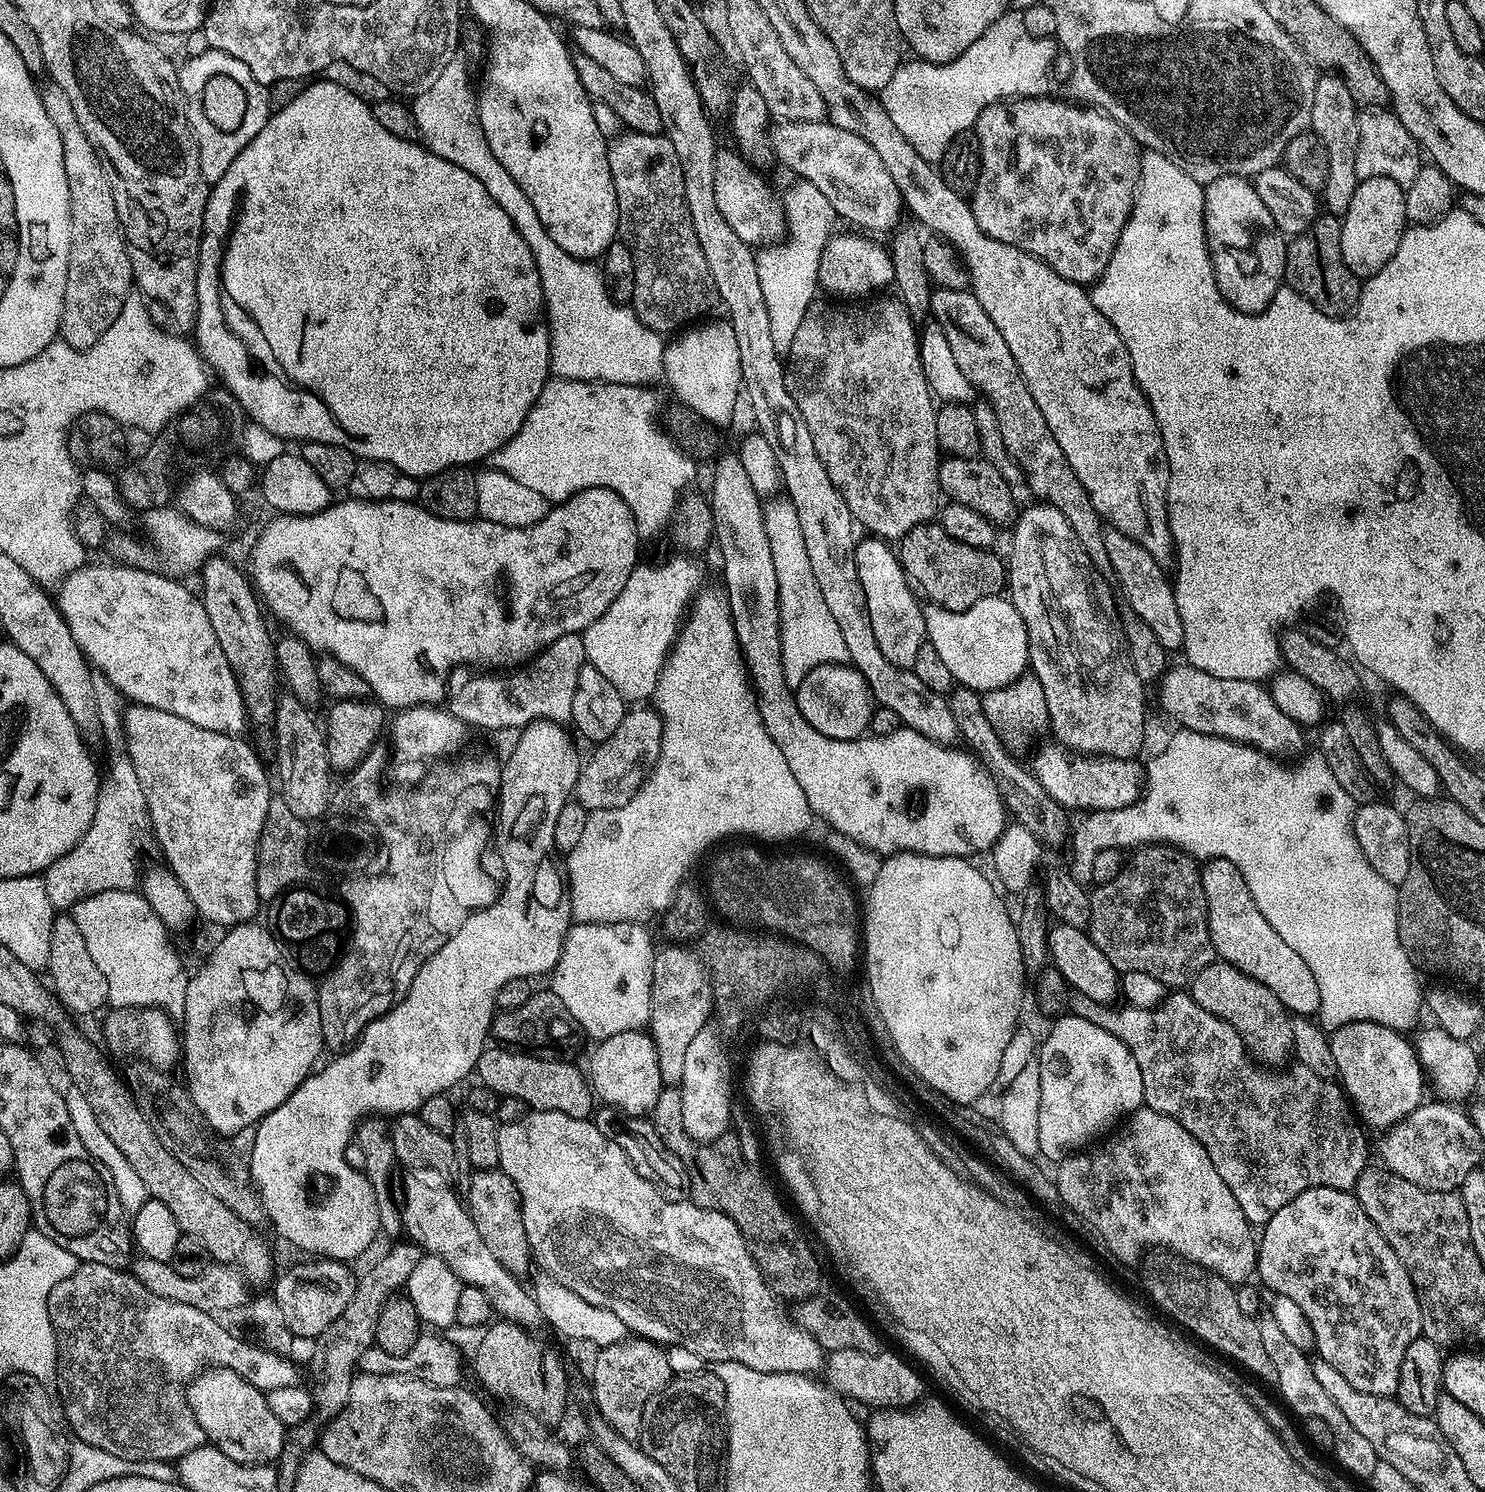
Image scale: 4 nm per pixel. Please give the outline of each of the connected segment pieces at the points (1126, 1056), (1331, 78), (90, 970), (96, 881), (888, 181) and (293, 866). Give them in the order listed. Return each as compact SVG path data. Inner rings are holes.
M1071 1014L1053 1019L1051 1024L1048 1037L1038 1048L1042 1090L1042 1102L1038 1106L1038 1146L1043 1159L1059 1162L1111 1133L1144 1104L1144 1091L1138 1062L1110 1030Z
M1324 74L1314 86L1314 106L1310 110L1312 123L1310 131L1326 146L1326 158L1330 162L1330 174L1326 174L1326 186L1322 193L1324 204L1331 215L1342 218L1346 210L1350 210L1350 202L1354 199L1354 190L1358 183L1356 174L1356 155L1358 154L1358 126L1360 118L1358 106L1354 98L1350 98L1350 90L1335 74Z
M60 914L55 917L46 972L52 975L50 987L56 999L67 1011L69 1008L72 1012L96 1012L103 1004L109 1003L106 974L102 974L94 958L90 958L86 938L82 938L82 930L78 930L78 922L74 922L71 915Z
M94 816L90 822L90 829L86 830L78 845L74 850L67 852L63 858L52 863L51 866L42 874L45 890L48 898L56 910L68 910L78 903L85 900L88 896L102 893L106 890L126 889L131 891L138 882L140 870L136 868L136 850L134 844L134 828L137 825L134 816Z
M781 120L769 127L768 141L777 161L781 165L784 163L793 172L793 177L814 182L814 186L826 194L837 217L844 219L845 216L850 223L860 227L857 229L868 234L876 234L872 233L876 231L891 233L897 227L902 197L898 186L894 186L894 178L890 178L882 158L874 154L870 142L862 142L858 134L850 134L850 130L842 130L824 120Z
M273 795L260 835L260 849L256 852L256 885L261 901L270 902L288 888L307 881L304 879L308 876L308 828L306 821L286 806L283 796Z

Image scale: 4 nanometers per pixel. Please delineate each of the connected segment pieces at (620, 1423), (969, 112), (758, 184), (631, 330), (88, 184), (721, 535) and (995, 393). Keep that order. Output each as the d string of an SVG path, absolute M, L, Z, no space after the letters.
M625 1338L599 1349L592 1364L592 1394L600 1410L599 1417L618 1430L627 1440L639 1441L642 1434L642 1414L646 1402L668 1385L674 1373L668 1353L655 1340Z
M1009 10L992 23L978 42L950 62L930 64L919 58L905 59L894 78L880 89L878 99L906 142L910 142L922 158L939 162L946 146L950 146L958 134L969 131L986 106L1001 100L1044 96L1048 71L1053 71L1057 51L1055 39L1030 38L1023 11Z
M721 147L714 158L714 199L718 202L718 210L742 242L753 246L767 245L779 237L784 228L781 201L777 193L775 196L768 189L757 169L750 167L739 152L728 148Z
M462 60L450 61L434 86L411 101L414 122L418 122L424 147L438 154L438 158L446 158L446 162L454 162L454 166L462 166L462 170L474 174L474 178L486 186L490 198L506 210L510 222L514 222L518 234L522 234L526 246L530 246L544 295L551 375L562 380L598 380L602 384L652 386L655 380L663 381L665 337L646 328L631 307L609 298L604 273L595 263L566 254L566 250L546 234L546 226L538 219L538 210L534 210L522 186L510 178L502 162L494 158L486 134L482 134L482 122L476 109L478 96L474 84L468 81Z
M45 82L44 85L41 83L38 89L42 107L50 122L54 122L58 138L62 138L62 162L66 166L66 186L70 190L70 262L66 270L66 294L62 302L58 336L71 348L83 350L94 346L94 342L100 340L102 334L106 334L106 330L110 330L110 326L114 326L119 318L122 306L134 288L132 263L128 257L128 242L124 239L124 229L120 227L118 210L103 159L90 138L86 138L86 130L82 130L82 122L78 122L78 114L74 114L74 106L70 106L66 90L51 82Z
M721 451L715 457L712 468L712 496L710 503L712 506L712 526L714 529L714 544L720 547L720 556L725 560L724 581L722 587L728 593L728 605L732 615L732 625L736 631L736 637L740 642L741 652L745 657L745 663L749 666L750 679L756 690L756 695L760 701L760 713L770 734L770 738L776 740L778 750L782 750L782 758L790 762L790 770L794 770L794 778L798 778L798 786L802 786L802 794L806 794L806 802L810 806L813 817L817 821L825 820L831 831L846 834L846 838L854 838L862 846L866 846L871 852L876 852L882 858L895 856L897 852L915 852L918 856L958 856L961 858L971 857L971 852L987 853L996 844L996 840L1004 833L1006 827L1006 809L1004 800L998 794L996 784L991 776L978 766L976 758L965 752L958 752L954 746L945 746L918 734L909 728L900 727L894 734L885 736L865 735L856 740L839 740L838 738L827 737L820 734L810 722L803 717L796 701L793 689L789 688L784 677L784 667L780 659L782 658L782 646L780 645L780 599L778 598L778 574L774 574L774 554L770 554L770 538L766 538L766 522L764 521L764 504L762 503L761 493L754 490L750 478L746 475L746 469L742 466L739 455L735 451Z
M936 288L932 293L930 316L942 326L942 334L946 334L946 342L950 342L958 370L966 374L973 389L979 395L981 392L984 395L981 397L994 410L1002 442L1006 442L1006 450L1024 472L1029 493L1036 496L1037 501L1057 508L1074 534L1078 534L1078 542L1082 542L1086 554L1090 554L1095 568L1105 574L1111 573L1104 541L1105 525L1094 510L1094 502L1090 502L1090 494L1086 494L1086 486L1078 482L1078 474L1074 474L1070 462L1066 462L1062 446L1058 446L1054 434L1050 434L1050 426L1046 426L1046 418L1042 418L1042 410L1038 410L1038 402L1034 402L1034 394L1030 394L1022 370L1014 354L1010 354L1010 346L1006 346L1006 338L1002 338L1002 330L990 322L990 314L982 310L978 298L970 290Z

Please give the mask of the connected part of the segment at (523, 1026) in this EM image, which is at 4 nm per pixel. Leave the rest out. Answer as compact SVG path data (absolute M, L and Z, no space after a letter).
M551 990L533 991L532 996L518 1010L497 1011L492 1018L491 1039L500 1046L511 1046L529 1054L539 1054L548 1058L555 1053L560 1058L572 1058L576 1047L582 1041L580 1023L566 1010L566 1002L562 1002Z

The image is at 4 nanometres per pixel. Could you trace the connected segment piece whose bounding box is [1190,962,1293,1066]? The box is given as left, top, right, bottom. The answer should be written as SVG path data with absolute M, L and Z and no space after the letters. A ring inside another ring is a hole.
M1223 962L1212 963L1193 977L1190 983L1190 994L1194 998L1194 1002L1198 1002L1198 1006L1202 1006L1202 1010L1210 1010L1210 1014L1214 1014L1230 1026L1234 1026L1234 1030L1242 1038L1244 1047L1261 1065L1280 1064L1287 1056L1293 1055L1292 1020L1288 1009L1282 1006L1282 1002L1278 1002L1278 998L1269 988L1262 986L1262 982L1242 974L1242 970Z

